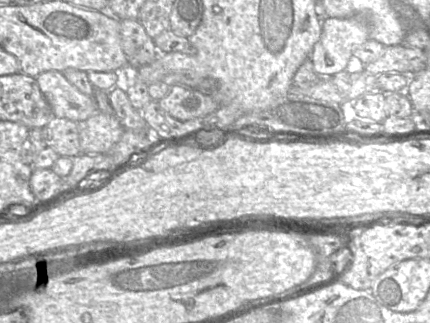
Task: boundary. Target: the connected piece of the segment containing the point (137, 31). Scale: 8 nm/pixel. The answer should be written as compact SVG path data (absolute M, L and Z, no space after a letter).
M120 20L121 47L131 68L152 63L160 52L139 20Z

